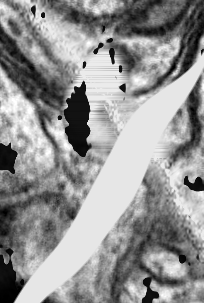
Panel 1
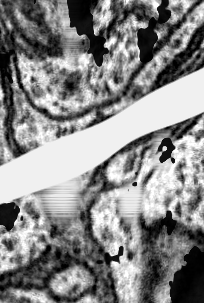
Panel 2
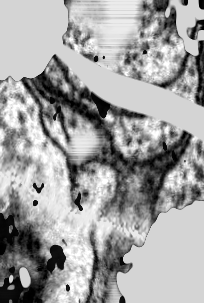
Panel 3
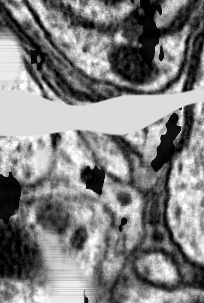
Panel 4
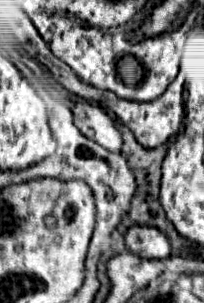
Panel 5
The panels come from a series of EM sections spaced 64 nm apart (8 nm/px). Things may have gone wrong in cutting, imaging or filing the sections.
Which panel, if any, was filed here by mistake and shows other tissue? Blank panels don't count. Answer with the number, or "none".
none

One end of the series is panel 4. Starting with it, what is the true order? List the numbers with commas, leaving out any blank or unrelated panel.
4, 5, 1, 2, 3

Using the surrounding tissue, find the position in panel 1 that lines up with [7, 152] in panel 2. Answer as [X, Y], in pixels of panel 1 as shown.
[197, 153]

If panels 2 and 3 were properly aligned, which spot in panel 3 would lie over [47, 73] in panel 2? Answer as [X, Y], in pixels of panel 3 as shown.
[162, 35]

